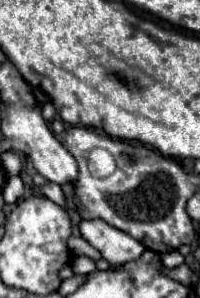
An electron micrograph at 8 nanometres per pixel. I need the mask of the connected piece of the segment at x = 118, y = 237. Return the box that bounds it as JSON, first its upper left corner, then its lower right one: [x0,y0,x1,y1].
[78,220,144,264]

